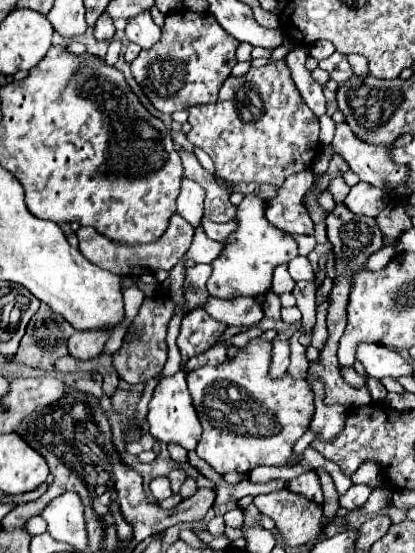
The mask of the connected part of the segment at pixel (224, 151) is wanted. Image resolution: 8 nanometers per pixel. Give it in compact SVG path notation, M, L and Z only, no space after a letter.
M284 60L270 62L260 68L250 68L242 78L228 78L220 90L216 104L194 106L188 110L192 130L186 134L194 146L200 146L214 162L216 176L228 182L258 182L282 186L282 182L296 172L310 170L318 148L318 118L304 104L294 80L290 78Z

